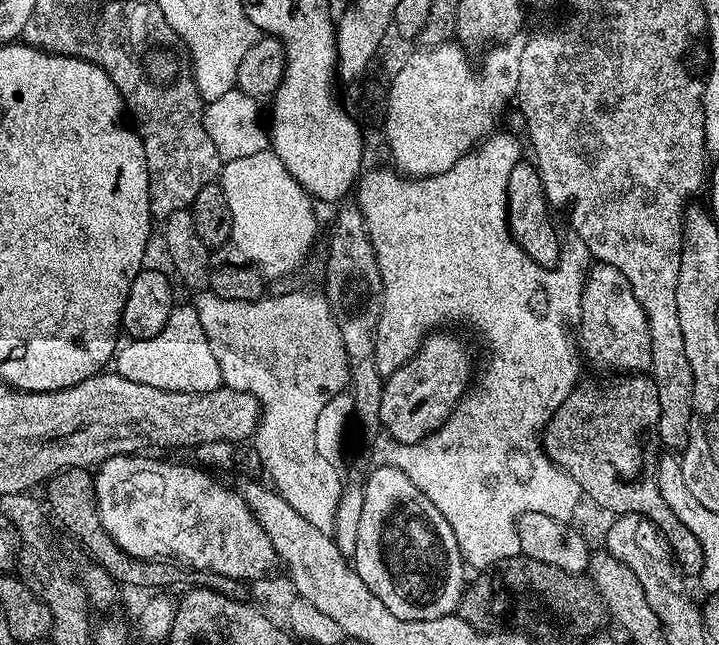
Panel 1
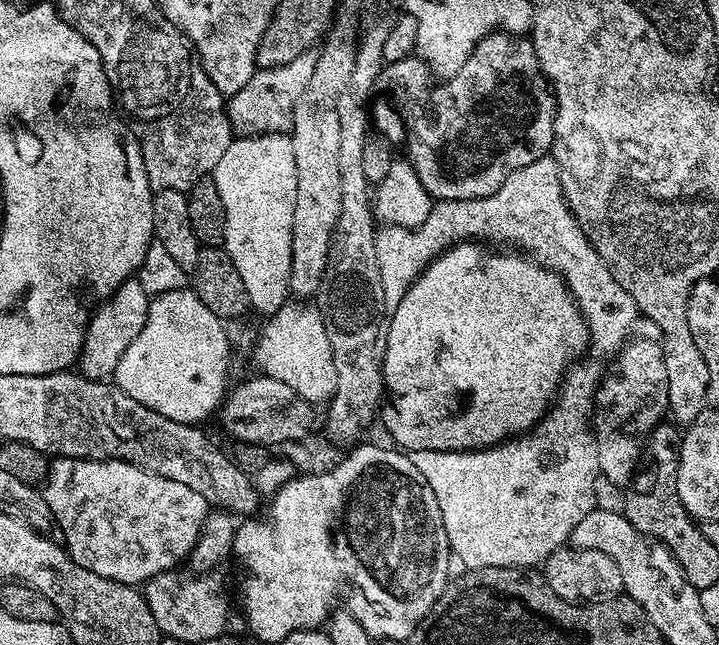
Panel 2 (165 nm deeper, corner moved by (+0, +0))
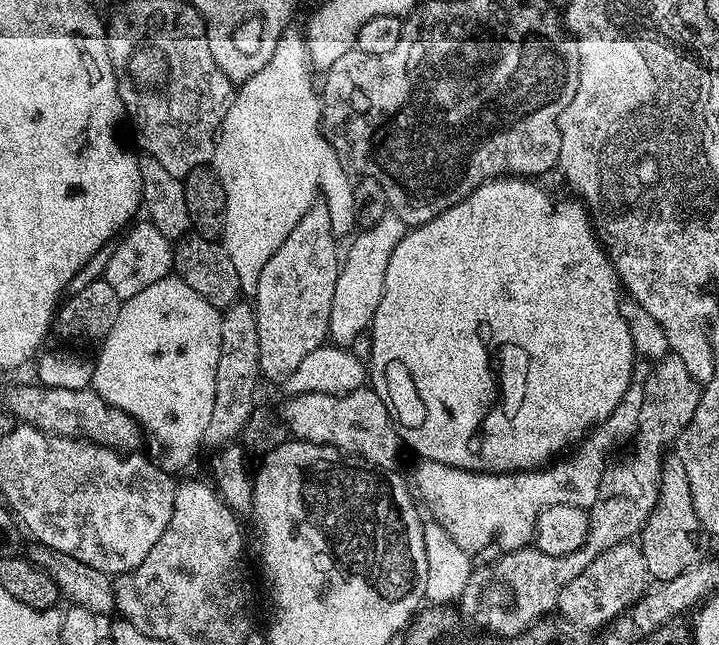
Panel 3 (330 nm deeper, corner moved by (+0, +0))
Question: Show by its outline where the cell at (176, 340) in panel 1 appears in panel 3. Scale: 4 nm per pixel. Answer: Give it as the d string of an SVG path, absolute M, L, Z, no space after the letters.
M171 274L146 285L121 303L118 318L114 326L110 326L110 334L104 336L99 345L100 353L94 356L92 391L140 425L147 437L146 448L148 444L151 459L166 473L176 474L179 468L186 467L204 444L214 407L219 344L222 342L221 315L221 309L210 306L202 294L190 290L179 276Z

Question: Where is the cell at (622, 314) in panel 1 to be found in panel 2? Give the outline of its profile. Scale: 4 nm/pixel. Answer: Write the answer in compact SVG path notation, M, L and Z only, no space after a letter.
M632 338L625 343L615 357L616 365L612 373L599 382L595 389L595 408L592 414L592 432L594 444L598 452L599 475L612 484L627 486L632 483L642 460L642 441L651 436L652 431L669 415L668 410L668 379L666 378L666 362L664 346L659 339L636 340Z

